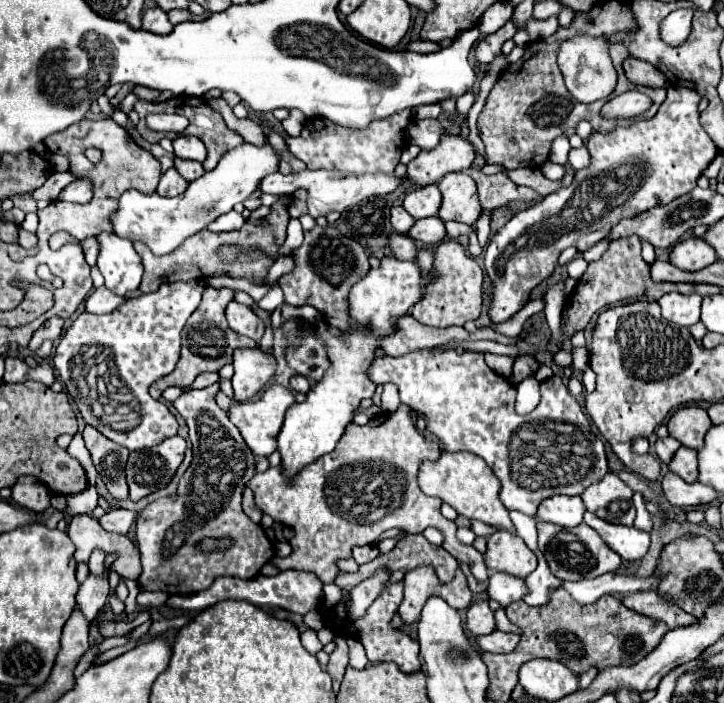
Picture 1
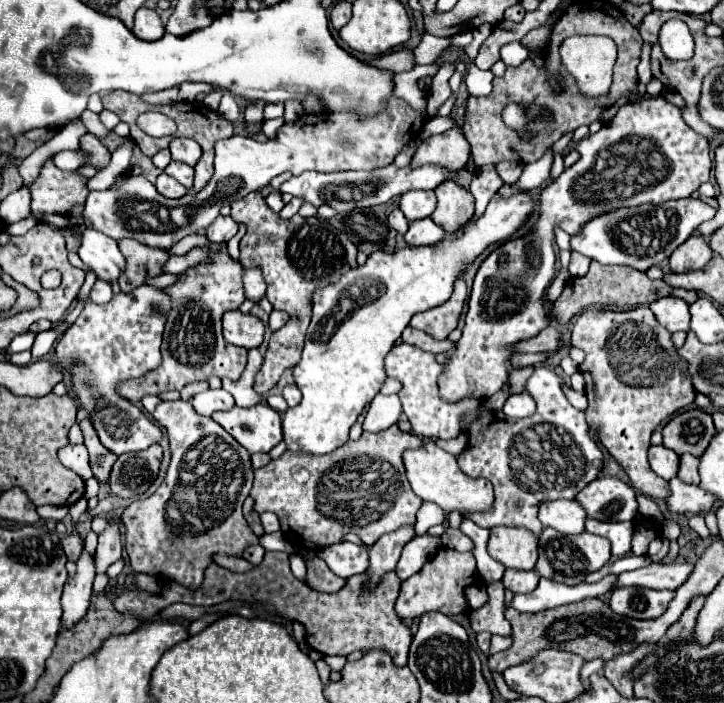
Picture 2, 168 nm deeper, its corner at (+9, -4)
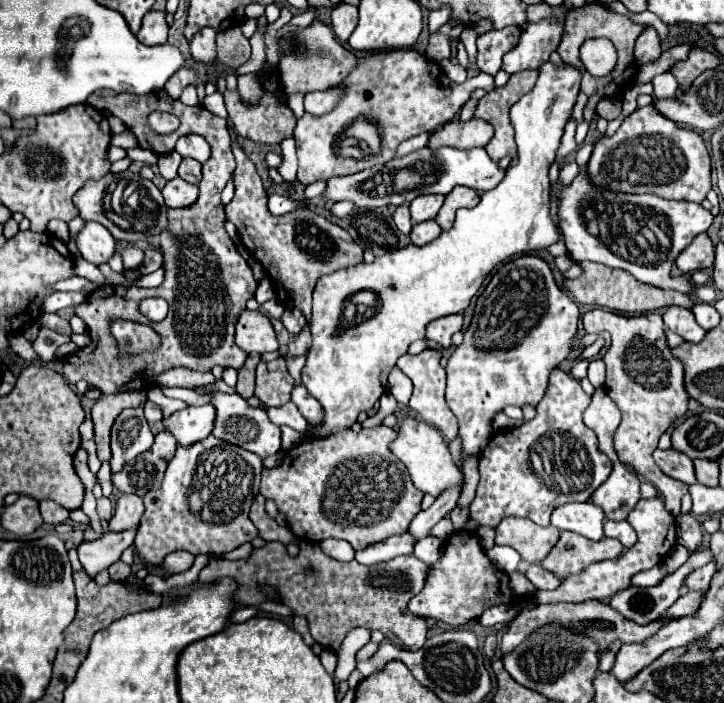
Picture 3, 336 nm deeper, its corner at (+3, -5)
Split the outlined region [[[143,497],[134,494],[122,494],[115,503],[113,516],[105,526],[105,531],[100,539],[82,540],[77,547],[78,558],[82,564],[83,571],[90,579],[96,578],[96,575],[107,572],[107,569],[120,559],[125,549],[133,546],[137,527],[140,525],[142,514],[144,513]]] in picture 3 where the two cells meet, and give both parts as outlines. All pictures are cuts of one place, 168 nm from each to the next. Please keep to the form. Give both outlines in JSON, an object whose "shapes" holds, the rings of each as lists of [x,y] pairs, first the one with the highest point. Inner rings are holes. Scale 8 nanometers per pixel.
{"shapes":[[[[122,494],[115,503],[113,516],[107,522],[105,529],[111,533],[137,530],[144,510],[143,497],[134,494]]],[[[105,529],[100,539],[82,540],[77,547],[78,558],[83,571],[90,579],[107,572],[107,569],[120,559],[125,549],[133,546],[136,530],[111,533]]]]}

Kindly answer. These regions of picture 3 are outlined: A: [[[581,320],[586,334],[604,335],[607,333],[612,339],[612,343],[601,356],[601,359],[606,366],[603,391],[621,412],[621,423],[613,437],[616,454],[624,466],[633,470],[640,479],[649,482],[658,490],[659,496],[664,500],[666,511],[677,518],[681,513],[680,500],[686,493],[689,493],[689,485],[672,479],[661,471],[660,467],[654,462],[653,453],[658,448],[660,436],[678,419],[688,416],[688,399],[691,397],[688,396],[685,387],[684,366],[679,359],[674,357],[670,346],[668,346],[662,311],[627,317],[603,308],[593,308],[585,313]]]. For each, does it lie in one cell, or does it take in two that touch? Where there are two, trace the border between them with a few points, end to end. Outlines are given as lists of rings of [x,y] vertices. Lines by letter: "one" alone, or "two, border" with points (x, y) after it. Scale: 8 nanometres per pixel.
A: one

